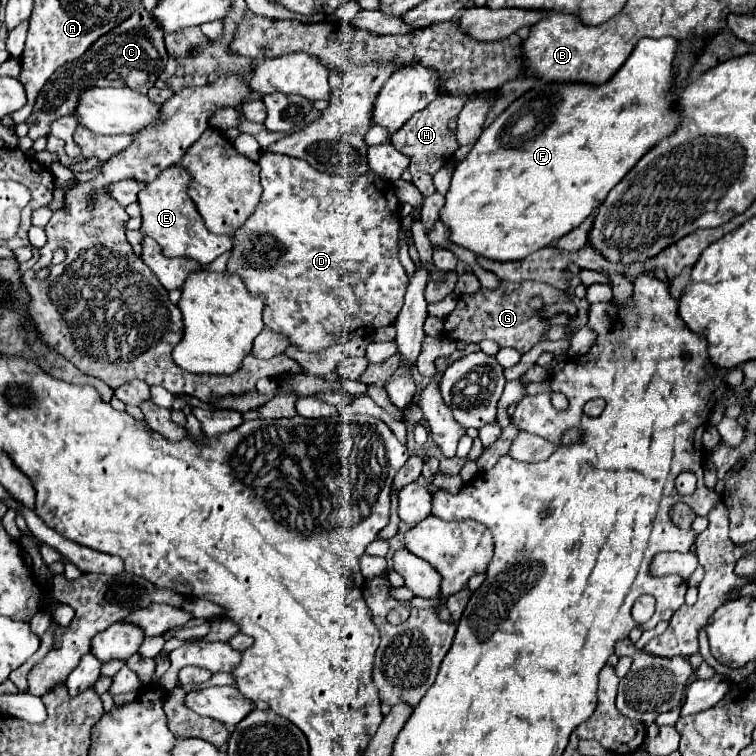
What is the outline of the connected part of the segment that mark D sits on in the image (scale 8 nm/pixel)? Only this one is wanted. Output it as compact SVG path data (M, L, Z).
M262 154L258 160L260 184L264 188L254 214L234 232L228 274L240 276L252 296L264 296L264 324L276 334L284 334L302 352L322 352L334 344L344 344L354 336L372 336L380 326L396 320L408 276L398 260L398 198L394 184L374 172L362 176L340 176L314 170L308 162Z

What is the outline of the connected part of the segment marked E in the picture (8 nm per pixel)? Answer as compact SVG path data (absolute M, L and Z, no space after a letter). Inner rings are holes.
M174 164L166 168L154 182L146 184L146 188L138 196L138 204L142 210L142 230L146 236L156 240L162 248L162 254L168 258L192 258L200 262L202 266L214 262L220 254L230 250L230 236L218 236L212 234L204 224L202 218L194 206L194 202L188 196L188 180L190 176L182 166Z

